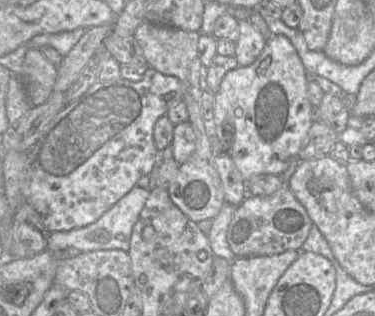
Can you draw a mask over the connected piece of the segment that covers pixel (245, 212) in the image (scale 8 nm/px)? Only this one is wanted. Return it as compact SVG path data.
M283 185L269 196L246 195L236 207L227 229L227 242L236 257L270 256L287 250L300 251L313 222L306 209Z

